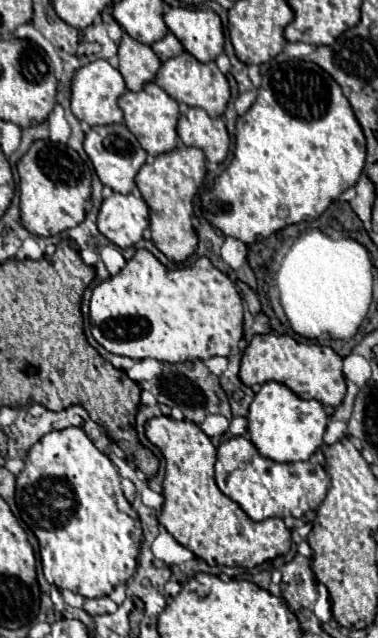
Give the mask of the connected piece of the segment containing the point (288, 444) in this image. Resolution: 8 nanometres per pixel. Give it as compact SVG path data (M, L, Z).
M280 382L262 384L248 412L248 434L264 458L276 462L308 460L320 446L328 424L324 404L318 400L302 400Z

